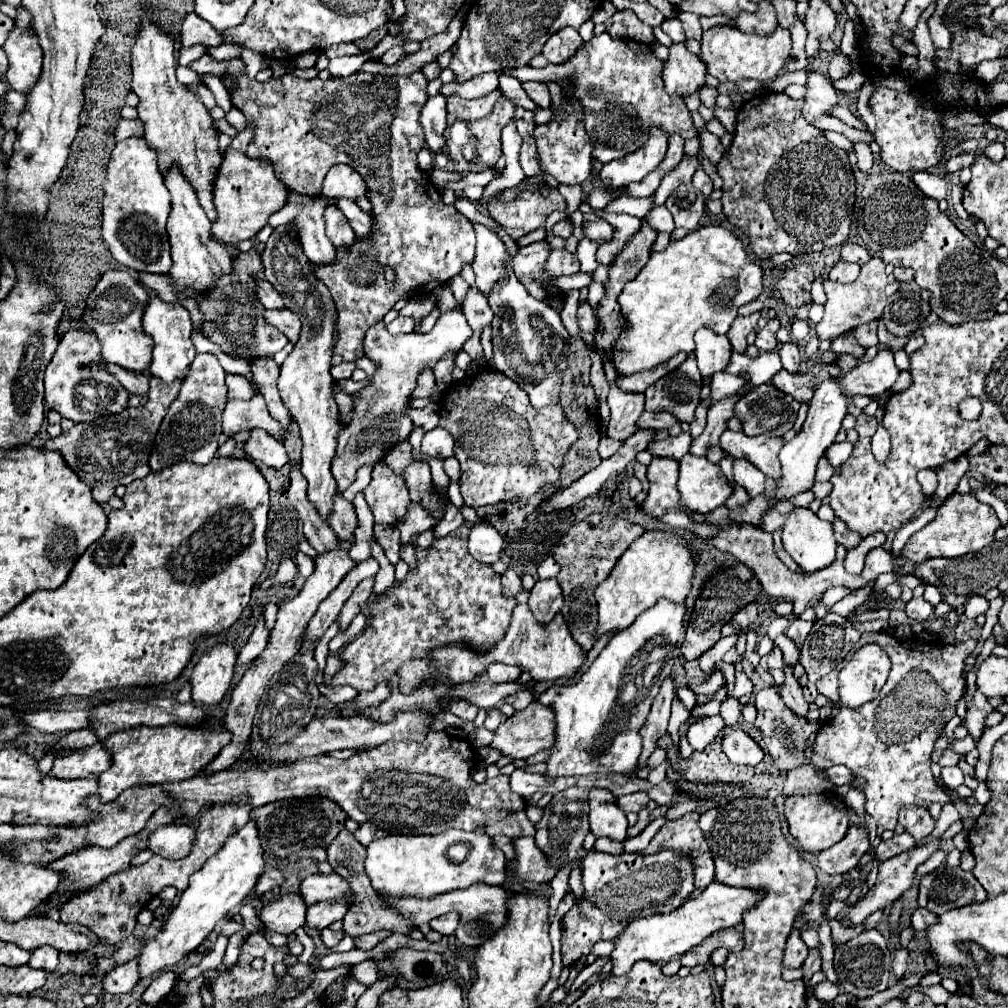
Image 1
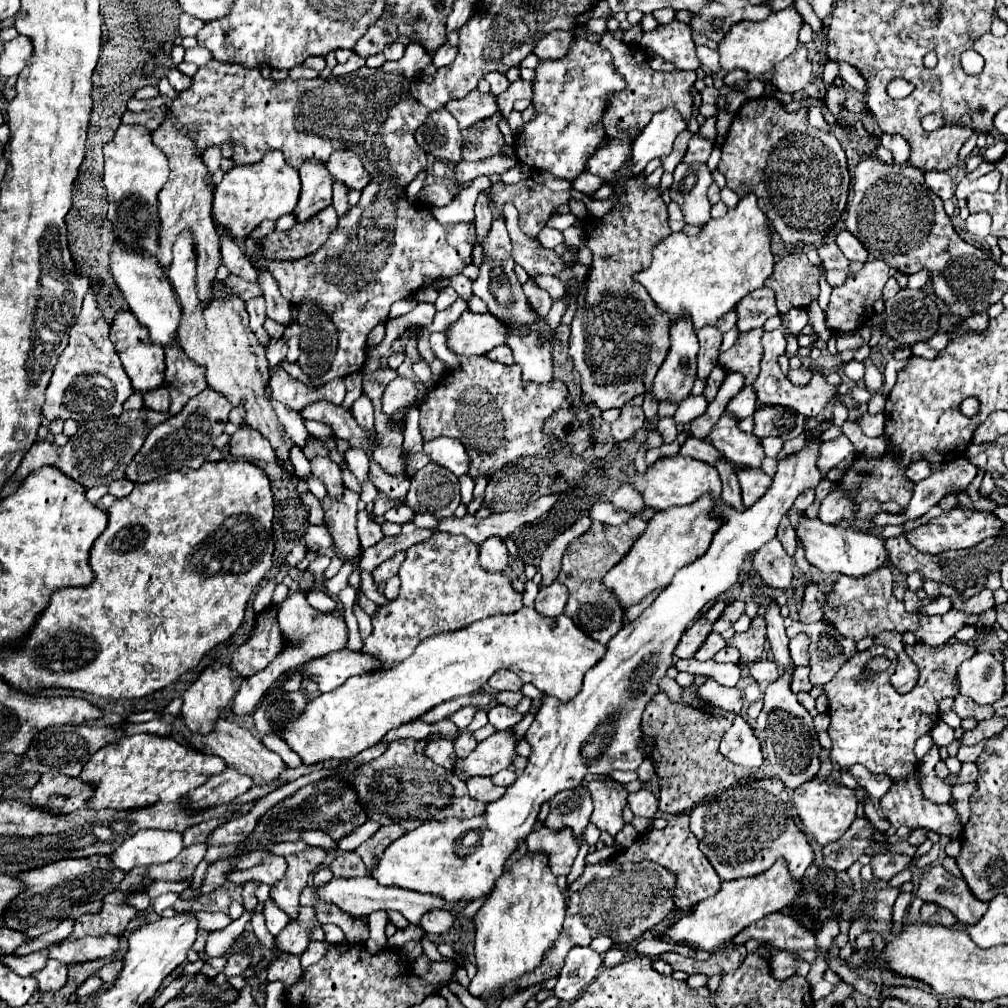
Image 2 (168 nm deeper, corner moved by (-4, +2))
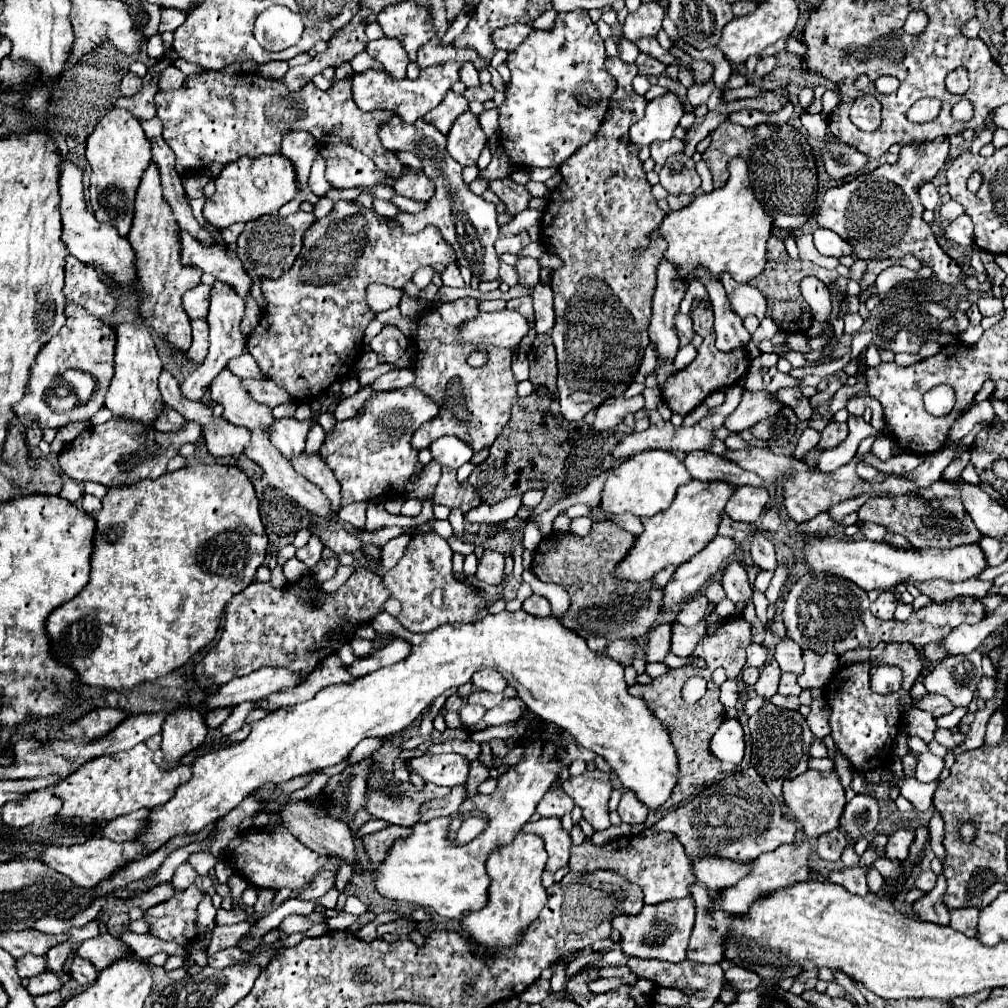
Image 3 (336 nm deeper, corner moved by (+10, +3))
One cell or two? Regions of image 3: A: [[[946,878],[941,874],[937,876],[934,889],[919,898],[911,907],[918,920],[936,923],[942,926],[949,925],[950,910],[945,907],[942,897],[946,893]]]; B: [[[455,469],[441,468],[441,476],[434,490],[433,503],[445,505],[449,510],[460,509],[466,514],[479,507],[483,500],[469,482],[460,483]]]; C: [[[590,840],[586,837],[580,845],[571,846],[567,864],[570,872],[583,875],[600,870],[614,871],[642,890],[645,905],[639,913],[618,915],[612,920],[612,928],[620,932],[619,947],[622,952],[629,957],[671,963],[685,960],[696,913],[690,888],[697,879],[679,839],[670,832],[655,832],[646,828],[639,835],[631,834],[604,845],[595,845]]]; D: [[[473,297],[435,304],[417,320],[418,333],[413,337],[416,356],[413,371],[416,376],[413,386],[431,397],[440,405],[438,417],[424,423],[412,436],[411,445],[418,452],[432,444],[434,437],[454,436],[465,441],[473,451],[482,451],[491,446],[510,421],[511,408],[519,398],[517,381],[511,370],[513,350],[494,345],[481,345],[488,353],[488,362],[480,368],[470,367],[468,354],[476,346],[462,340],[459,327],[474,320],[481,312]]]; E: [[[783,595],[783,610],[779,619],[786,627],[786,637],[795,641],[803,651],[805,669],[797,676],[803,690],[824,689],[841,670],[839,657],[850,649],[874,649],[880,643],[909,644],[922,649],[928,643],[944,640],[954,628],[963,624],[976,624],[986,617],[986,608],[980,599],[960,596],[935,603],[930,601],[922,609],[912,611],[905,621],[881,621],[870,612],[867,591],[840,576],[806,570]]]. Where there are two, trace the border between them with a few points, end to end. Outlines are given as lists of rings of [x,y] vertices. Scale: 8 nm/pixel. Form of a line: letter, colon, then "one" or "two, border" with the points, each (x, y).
A: one
B: one
C: two, border (690, 896), (684, 896), (680, 899), (662, 900), (655, 904), (645, 905)
D: one
E: two, border (803, 652), (812, 651), (822, 654), (828, 651), (833, 652), (838, 657)

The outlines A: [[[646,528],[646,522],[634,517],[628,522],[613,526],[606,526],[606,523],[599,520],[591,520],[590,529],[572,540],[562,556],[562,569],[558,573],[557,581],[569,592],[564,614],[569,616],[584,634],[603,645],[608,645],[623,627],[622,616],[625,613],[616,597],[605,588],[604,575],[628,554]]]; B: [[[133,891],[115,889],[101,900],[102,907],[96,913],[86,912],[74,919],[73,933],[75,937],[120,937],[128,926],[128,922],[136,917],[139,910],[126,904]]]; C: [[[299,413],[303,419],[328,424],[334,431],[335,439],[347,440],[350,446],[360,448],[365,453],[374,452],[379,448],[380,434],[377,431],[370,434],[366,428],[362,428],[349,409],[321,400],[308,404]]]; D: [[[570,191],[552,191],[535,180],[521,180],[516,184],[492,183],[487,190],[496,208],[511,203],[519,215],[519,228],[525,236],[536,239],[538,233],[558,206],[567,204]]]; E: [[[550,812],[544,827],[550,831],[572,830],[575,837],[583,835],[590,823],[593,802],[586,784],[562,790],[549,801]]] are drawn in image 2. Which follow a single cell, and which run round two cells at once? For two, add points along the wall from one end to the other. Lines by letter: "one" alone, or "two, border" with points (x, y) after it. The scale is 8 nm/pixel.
A: one
B: one
C: one
D: one
E: one

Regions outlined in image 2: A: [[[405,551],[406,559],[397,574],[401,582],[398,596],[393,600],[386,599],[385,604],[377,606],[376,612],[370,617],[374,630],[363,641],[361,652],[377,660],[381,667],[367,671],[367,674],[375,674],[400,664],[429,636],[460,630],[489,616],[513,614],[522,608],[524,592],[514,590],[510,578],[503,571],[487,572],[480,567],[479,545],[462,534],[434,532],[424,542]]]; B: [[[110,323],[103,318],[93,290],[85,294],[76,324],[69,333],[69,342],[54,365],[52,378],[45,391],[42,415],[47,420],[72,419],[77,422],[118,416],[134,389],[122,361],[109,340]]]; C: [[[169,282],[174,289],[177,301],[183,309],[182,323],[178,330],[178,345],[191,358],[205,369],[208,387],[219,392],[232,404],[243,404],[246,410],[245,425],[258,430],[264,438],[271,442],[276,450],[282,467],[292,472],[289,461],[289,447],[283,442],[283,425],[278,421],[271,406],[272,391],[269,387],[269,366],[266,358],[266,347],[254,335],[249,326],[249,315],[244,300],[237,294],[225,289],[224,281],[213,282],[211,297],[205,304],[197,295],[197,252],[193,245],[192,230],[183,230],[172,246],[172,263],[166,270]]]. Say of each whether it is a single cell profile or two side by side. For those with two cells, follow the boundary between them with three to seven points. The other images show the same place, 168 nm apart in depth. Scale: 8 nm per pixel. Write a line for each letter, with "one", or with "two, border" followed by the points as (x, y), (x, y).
A: one
B: one
C: one

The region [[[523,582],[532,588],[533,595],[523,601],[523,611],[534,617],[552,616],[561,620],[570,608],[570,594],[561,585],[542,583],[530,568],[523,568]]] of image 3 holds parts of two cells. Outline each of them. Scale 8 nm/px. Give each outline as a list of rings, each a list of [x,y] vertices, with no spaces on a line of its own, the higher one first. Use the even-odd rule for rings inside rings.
[[[523,568],[522,577],[524,585],[531,587],[533,594],[540,595],[550,602],[551,616],[561,620],[571,605],[570,594],[566,589],[554,583],[542,583],[530,568]]]
[[[533,594],[523,601],[523,611],[534,617],[551,616],[550,602],[540,595]]]

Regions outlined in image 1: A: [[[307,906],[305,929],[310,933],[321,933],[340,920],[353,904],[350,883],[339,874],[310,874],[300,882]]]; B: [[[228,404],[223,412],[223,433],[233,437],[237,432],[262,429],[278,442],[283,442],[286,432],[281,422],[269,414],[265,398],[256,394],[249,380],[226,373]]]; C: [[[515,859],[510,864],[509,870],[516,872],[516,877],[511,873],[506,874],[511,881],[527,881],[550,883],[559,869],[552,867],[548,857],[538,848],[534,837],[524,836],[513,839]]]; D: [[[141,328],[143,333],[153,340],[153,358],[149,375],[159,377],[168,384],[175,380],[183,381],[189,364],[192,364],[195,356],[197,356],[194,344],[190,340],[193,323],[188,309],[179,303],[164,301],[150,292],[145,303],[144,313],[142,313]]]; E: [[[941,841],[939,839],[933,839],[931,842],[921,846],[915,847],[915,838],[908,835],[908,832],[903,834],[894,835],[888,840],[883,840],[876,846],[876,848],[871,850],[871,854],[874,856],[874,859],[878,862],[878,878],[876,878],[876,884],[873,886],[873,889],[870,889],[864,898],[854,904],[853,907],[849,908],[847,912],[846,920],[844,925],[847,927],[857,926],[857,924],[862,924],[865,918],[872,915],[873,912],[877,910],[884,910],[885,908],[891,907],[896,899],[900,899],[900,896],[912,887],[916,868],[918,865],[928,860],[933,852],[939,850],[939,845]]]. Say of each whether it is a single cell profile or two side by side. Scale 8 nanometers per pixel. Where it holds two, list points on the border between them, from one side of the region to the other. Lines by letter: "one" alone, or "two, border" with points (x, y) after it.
A: two, border (307, 907), (316, 902), (340, 899), (343, 899), (348, 907)
B: two, border (256, 394), (249, 399), (233, 398), (229, 400)
C: one
D: one
E: two, border (915, 847), (897, 854), (880, 862)

